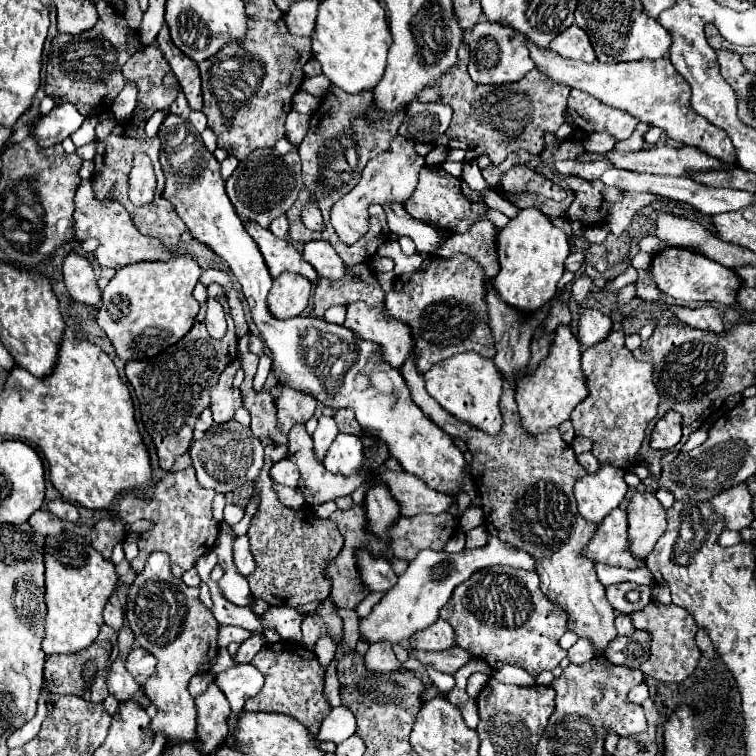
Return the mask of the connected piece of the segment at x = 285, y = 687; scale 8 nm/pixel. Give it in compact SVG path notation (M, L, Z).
M297 642L267 644L255 654L251 664L265 676L265 686L257 696L245 702L247 712L309 716L309 726L321 726L321 720L331 712L331 704L325 698L325 668L309 648Z

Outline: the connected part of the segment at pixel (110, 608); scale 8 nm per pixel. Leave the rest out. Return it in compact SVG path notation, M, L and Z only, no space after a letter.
M107 604L107 606L105 606L103 618L105 618L105 624L107 624L109 628L113 628L115 632L119 632L119 630L123 628L123 624L125 624L125 620L123 620L123 612L121 612L119 608L115 608L113 604Z

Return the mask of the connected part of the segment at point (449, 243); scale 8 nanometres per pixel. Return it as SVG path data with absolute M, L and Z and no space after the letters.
M485 220L475 222L467 234L453 234L445 240L445 246L437 250L439 258L453 258L453 254L463 252L471 258L477 258L481 266L485 266L487 280L499 272L499 258L497 258L497 232L499 228Z

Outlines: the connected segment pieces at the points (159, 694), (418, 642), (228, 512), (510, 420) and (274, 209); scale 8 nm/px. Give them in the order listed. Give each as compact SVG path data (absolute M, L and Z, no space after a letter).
M153 552L151 558L147 560L145 568L141 574L137 574L135 582L129 586L127 594L127 612L125 612L129 626L135 634L135 640L141 648L151 652L157 658L157 670L155 674L145 682L143 690L147 698L157 706L157 716L151 720L151 734L155 736L157 732L165 738L167 746L175 744L185 744L193 742L199 744L197 736L197 710L195 710L195 700L189 694L187 686L193 676L209 672L211 658L217 656L217 628L219 622L213 618L213 614L205 608L205 604L199 600L199 588L189 588L181 578L175 578L171 574L171 564L169 564L169 554L165 552Z
M437 620L433 626L421 630L421 634L417 638L413 638L413 648L423 650L423 652L443 652L449 650L455 644L455 630L453 626L449 626L449 622L445 620Z
M227 504L225 506L225 522L227 524L237 524L239 520L243 518L243 508L241 506L235 506L235 504Z
M413 356L401 366L401 374L405 376L413 400L425 410L425 414L429 414L429 418L433 418L433 422L437 422L437 426L441 426L441 430L445 430L451 438L467 442L473 454L471 468L481 496L487 532L533 554L543 594L569 614L569 630L577 632L579 638L591 638L597 646L597 656L601 656L603 648L617 636L613 626L615 610L609 606L605 586L601 586L595 574L595 562L583 556L583 550L593 538L597 526L585 522L577 512L573 484L587 476L587 470L579 464L577 454L569 450L563 438L547 440L547 446L537 446L537 440L521 428L515 386L503 390L499 402L503 428L499 434L489 436L483 430L453 418L427 394L423 374L415 370Z
M273 148L253 150L253 154L249 154L249 158L239 162L237 170L227 180L227 196L229 196L231 204L235 206L237 214L241 218L255 220L263 228L269 228L269 224L275 218L279 218L293 206L299 190L301 190L299 154L291 152L291 154L281 156Z

